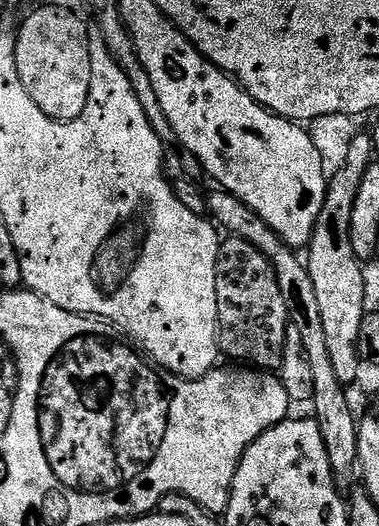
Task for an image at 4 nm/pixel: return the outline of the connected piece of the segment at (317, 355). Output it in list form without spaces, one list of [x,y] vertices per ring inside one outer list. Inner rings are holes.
[[[223,191],[215,192],[207,194],[211,220],[225,234],[241,237],[246,243],[258,247],[258,251],[262,251],[262,255],[266,255],[266,259],[274,267],[291,324],[302,335],[306,357],[310,359],[310,369],[314,371],[314,395],[310,405],[311,408],[316,408],[314,420],[322,431],[322,443],[326,443],[326,455],[336,477],[336,487],[341,491],[351,490],[357,484],[360,467],[358,413],[352,410],[352,405],[348,402],[349,390],[340,382],[338,375],[334,375],[334,363],[330,363],[330,351],[326,351],[326,327],[322,327],[322,311],[318,311],[318,298],[314,295],[314,283],[308,274],[307,264],[301,258],[299,261],[296,258],[297,250],[286,244],[267,225],[266,219],[262,219],[262,215],[250,211],[250,207],[242,203],[242,199]]]

